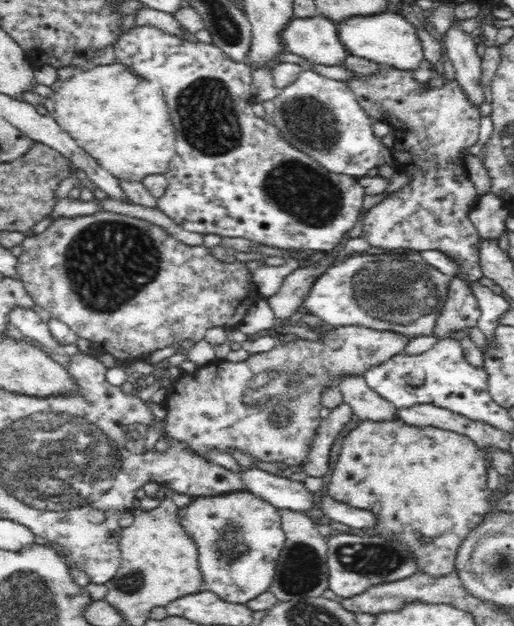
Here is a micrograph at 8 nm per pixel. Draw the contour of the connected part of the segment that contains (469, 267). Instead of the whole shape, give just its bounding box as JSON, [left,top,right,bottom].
[347,69,484,340]

